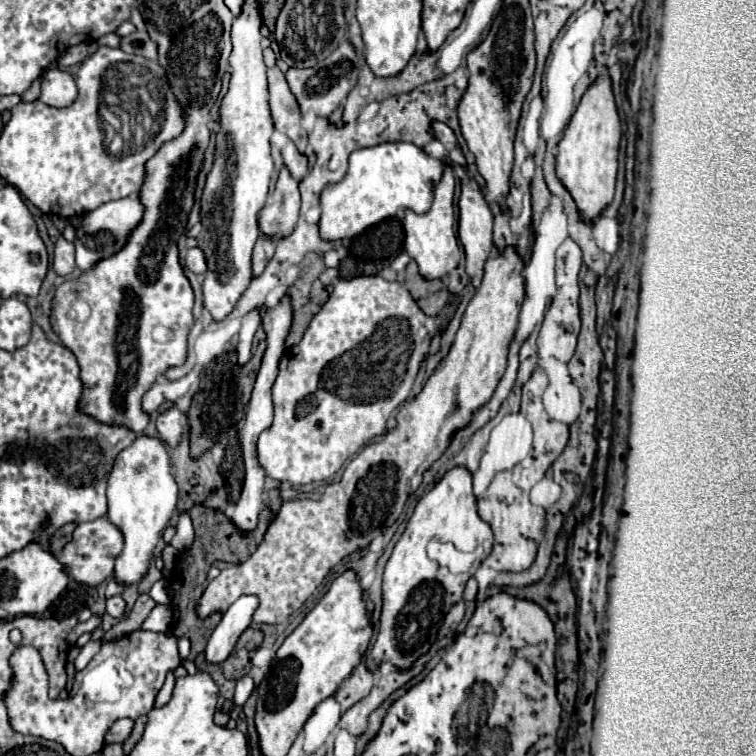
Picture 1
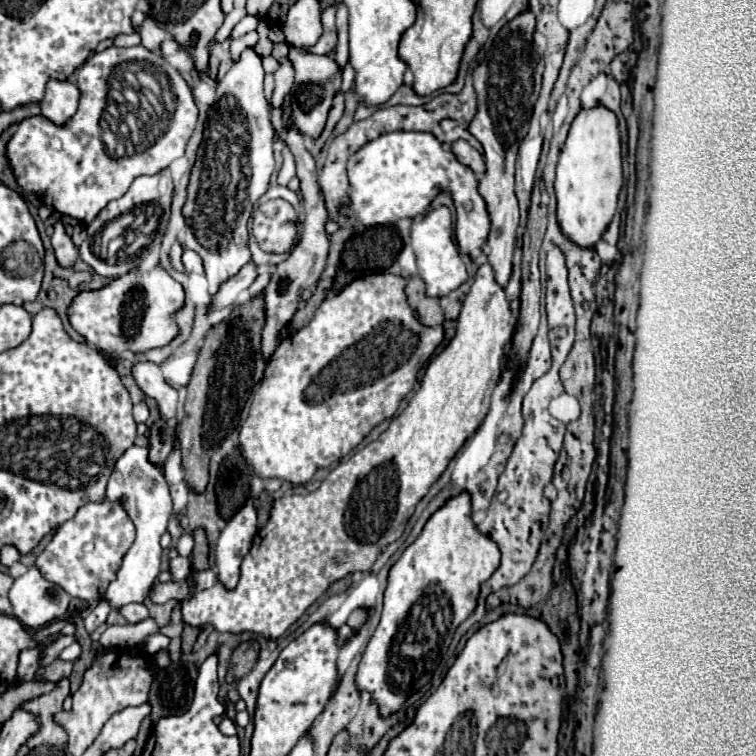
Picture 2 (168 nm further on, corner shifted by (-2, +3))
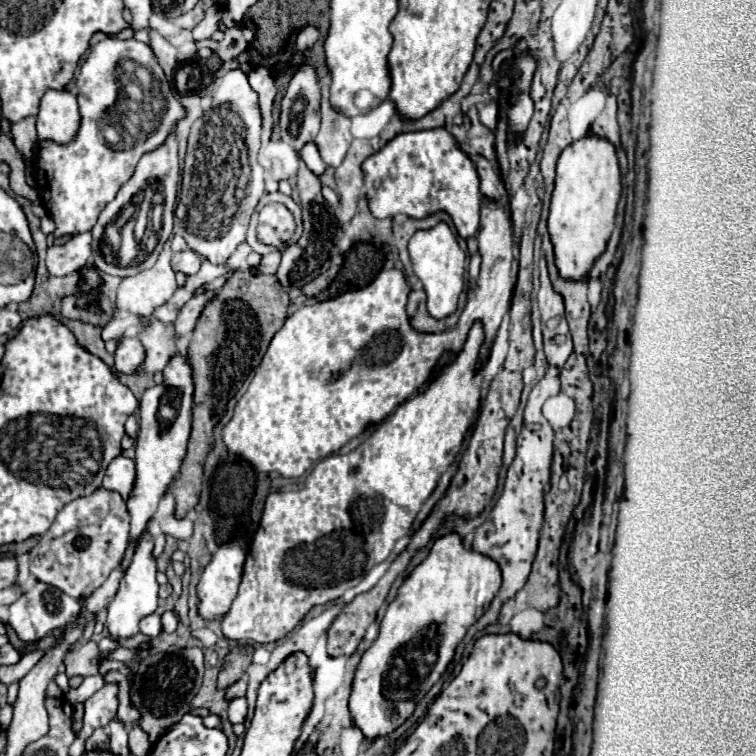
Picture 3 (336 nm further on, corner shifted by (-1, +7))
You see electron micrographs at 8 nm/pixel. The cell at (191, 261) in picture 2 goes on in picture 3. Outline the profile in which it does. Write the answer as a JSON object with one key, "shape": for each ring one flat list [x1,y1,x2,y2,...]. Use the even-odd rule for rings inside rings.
{"shape":[[192,250,176,252,176,254,172,256,172,268,174,268,176,272,184,272,186,276,196,274,196,272,200,270,200,264,202,264,202,260,200,260,198,254,192,252]]}

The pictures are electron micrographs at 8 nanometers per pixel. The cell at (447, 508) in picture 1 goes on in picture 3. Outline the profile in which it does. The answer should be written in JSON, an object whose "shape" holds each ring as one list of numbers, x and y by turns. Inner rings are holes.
{"shape":[[458,532,438,536,428,556,404,578,396,598,388,604,388,610,380,622,380,634,374,644,364,652,350,692,350,714,352,722,362,730,366,738,386,736,396,730,414,712,418,700,432,688,432,684,442,676,450,664,458,642,464,638,466,630,484,614,492,598,500,588,500,568,498,564,472,548,466,548]]}

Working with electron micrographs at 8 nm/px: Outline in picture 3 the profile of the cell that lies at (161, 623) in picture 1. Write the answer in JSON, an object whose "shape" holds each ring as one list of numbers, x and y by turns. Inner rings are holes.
{"shape":[[166,611,161,616,162,629,165,632,174,632,178,626,178,617,174,611]]}

